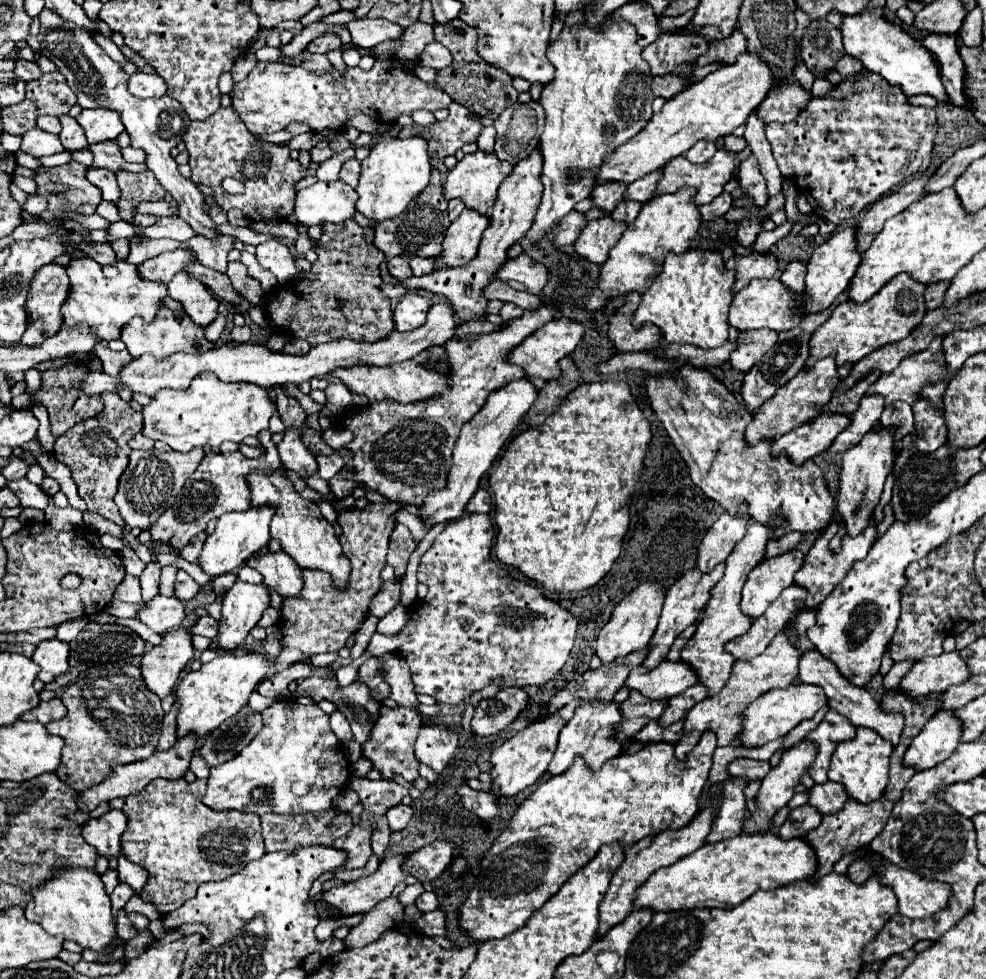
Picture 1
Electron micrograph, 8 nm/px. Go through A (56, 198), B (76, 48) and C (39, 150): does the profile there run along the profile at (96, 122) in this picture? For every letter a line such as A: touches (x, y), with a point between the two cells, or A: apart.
A: apart
B: touches (112, 111)
C: apart

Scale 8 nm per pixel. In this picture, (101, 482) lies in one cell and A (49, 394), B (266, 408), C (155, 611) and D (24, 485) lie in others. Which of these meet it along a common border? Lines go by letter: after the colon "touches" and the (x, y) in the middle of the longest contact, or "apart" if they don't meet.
A: touches (84, 418)
B: touches (142, 421)
C: apart
D: apart

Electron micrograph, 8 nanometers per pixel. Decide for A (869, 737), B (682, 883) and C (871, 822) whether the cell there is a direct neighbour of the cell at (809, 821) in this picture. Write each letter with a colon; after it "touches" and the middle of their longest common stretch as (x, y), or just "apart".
A: apart
B: touches (787, 838)
C: touches (814, 828)

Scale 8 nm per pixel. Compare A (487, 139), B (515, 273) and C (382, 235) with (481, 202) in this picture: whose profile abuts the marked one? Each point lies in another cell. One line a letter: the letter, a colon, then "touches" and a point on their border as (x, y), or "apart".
A: touches (486, 150)
B: apart
C: touches (442, 191)

